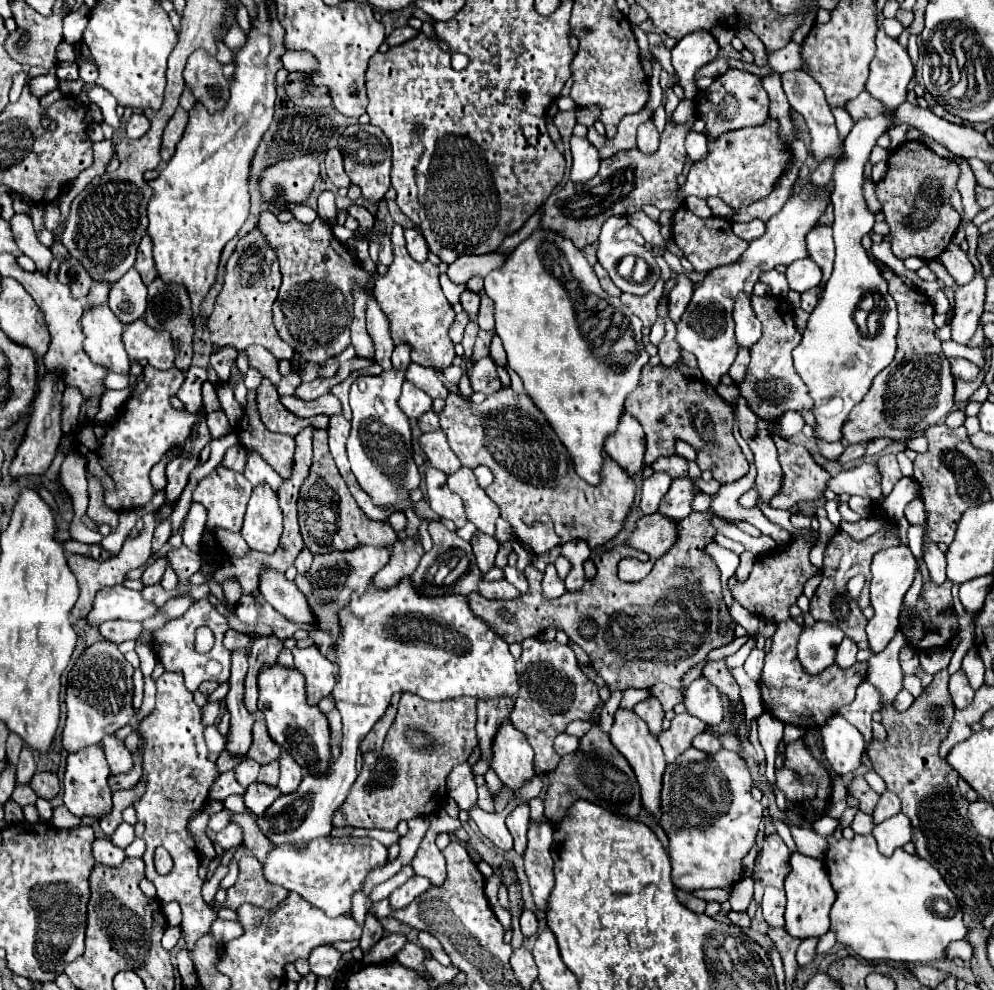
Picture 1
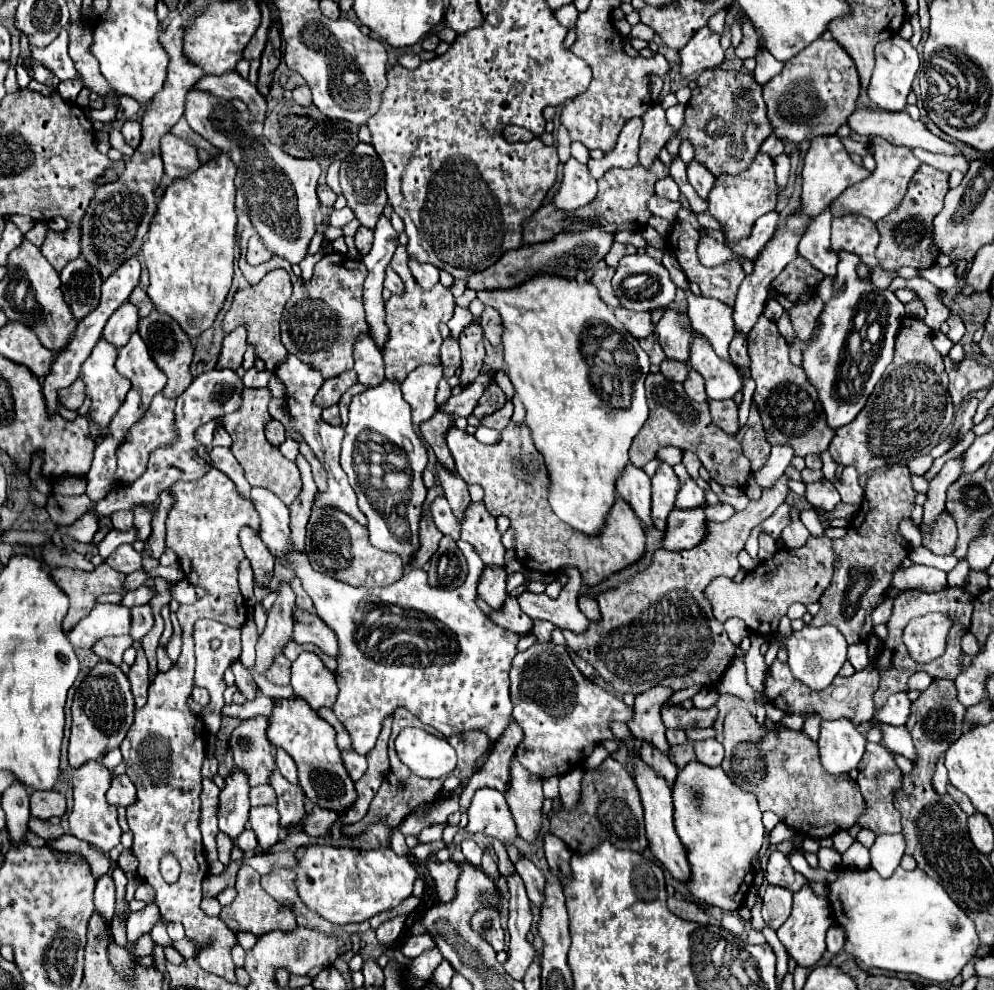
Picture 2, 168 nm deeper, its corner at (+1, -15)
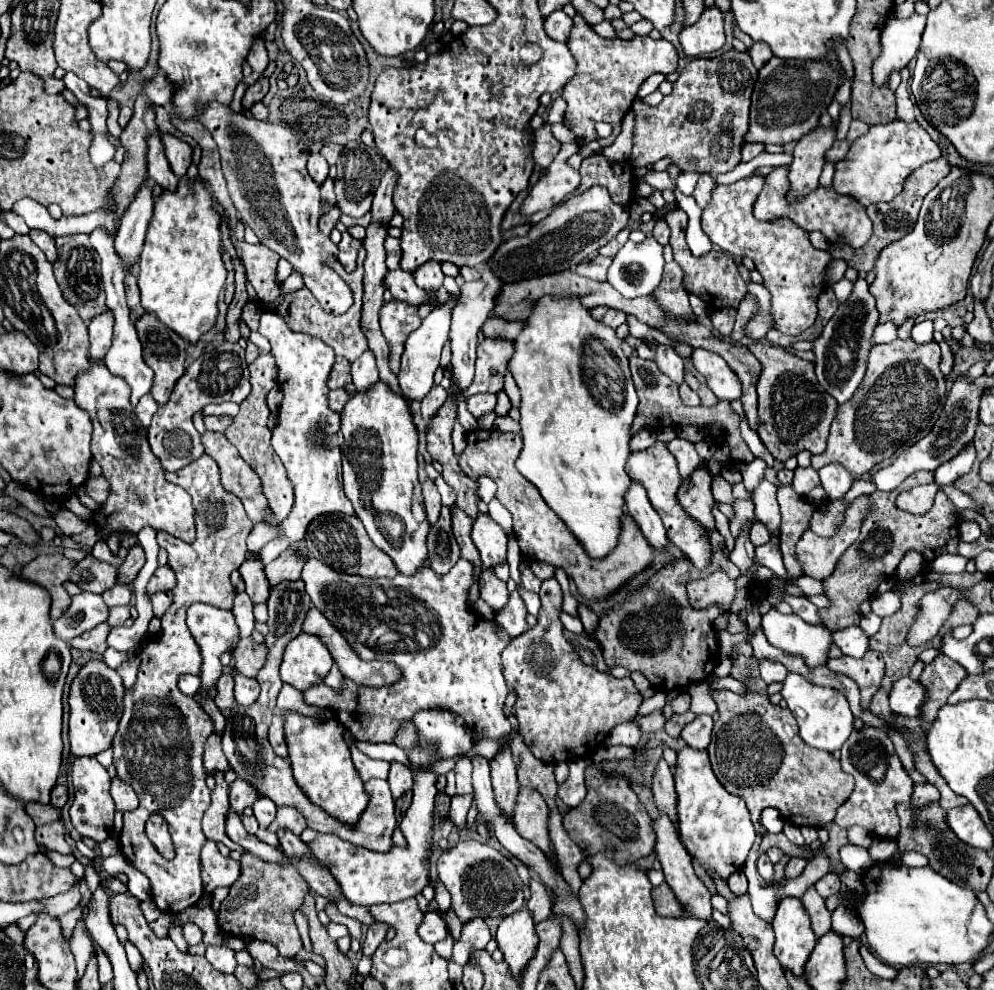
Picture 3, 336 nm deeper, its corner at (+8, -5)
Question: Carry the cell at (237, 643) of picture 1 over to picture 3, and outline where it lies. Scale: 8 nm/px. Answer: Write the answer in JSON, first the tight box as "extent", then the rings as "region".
{"extent":[234,673,260,707],"region":[[[236,673],[234,677],[236,677],[234,693],[236,693],[238,705],[242,705],[242,707],[252,705],[252,703],[258,699],[258,695],[260,695],[260,685],[258,685],[258,681],[256,681],[256,679],[242,677],[240,673]]]}

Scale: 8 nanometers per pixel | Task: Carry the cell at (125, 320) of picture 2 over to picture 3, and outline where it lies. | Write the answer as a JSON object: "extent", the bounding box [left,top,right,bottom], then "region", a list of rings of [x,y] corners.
{"extent":[88,311,114,361],"region":[[[110,311],[94,317],[88,325],[90,331],[90,359],[100,361],[108,353],[112,345],[112,329],[114,329],[114,315]]]}

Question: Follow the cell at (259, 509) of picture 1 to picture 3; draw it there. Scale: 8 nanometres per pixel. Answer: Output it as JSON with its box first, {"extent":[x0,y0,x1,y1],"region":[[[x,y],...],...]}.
{"extent":[240,559,270,603],"region":[[[260,559],[256,561],[246,561],[240,567],[242,579],[246,583],[246,593],[250,595],[252,603],[266,603],[268,601],[268,593],[270,593],[270,583],[264,575],[264,565]]]}

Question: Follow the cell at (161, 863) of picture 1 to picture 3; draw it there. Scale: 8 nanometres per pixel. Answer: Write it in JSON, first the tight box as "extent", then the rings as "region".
{"extent":[146,813,174,859],"region":[[[158,813],[150,815],[150,819],[146,823],[146,835],[150,837],[150,841],[156,845],[156,849],[166,859],[174,857],[174,847],[172,847],[172,841],[170,841],[170,835],[168,835],[168,827],[166,827],[166,821],[164,821],[162,815],[158,815]]]}

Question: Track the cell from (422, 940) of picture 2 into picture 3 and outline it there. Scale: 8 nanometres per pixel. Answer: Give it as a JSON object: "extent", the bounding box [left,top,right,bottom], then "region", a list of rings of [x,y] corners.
{"extent":[418,911,448,943],"region":[[[428,911],[424,915],[422,925],[418,927],[418,935],[426,943],[436,943],[436,941],[442,941],[442,939],[448,937],[448,925],[438,911]]]}

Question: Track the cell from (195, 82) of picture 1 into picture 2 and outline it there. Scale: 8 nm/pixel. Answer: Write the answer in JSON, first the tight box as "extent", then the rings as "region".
{"extent":[185,91,323,263],"region":[[[189,91],[185,99],[185,119],[195,133],[205,137],[219,151],[231,155],[233,163],[239,167],[235,177],[237,209],[247,211],[265,247],[289,263],[299,263],[307,255],[315,227],[323,219],[317,199],[317,183],[321,175],[319,163],[315,159],[289,157],[279,145],[269,143],[263,135],[255,137],[245,115],[235,109],[233,121],[233,105],[207,91]]]}

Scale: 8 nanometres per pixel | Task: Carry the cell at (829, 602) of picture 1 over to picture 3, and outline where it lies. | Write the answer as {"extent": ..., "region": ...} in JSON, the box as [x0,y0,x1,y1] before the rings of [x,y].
{"extent":[820,471,960,631],"region":[[[918,471],[906,477],[906,481],[902,481],[898,489],[888,491],[888,493],[876,491],[870,495],[874,501],[874,507],[872,507],[872,513],[868,513],[866,523],[862,525],[860,537],[840,557],[834,573],[828,579],[824,579],[824,595],[830,599],[832,605],[828,609],[822,609],[820,615],[824,619],[824,625],[830,631],[840,631],[840,629],[860,623],[860,603],[870,599],[876,587],[894,575],[904,553],[918,551],[926,561],[932,561],[944,549],[948,549],[948,545],[950,545],[950,551],[958,549],[960,537],[958,537],[958,519],[954,517],[956,507],[944,491],[938,491],[936,503],[926,515],[912,515],[896,507],[896,497],[902,491],[908,491],[916,485],[933,482],[933,474],[932,471]]]}

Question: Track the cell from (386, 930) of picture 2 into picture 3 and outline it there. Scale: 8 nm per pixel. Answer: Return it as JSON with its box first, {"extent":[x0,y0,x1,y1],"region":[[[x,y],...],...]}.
{"extent":[362,923,388,957],"region":[[[376,923],[376,925],[368,927],[368,933],[366,933],[366,939],[364,939],[364,945],[362,945],[364,957],[372,957],[374,955],[378,945],[386,939],[386,931],[388,931],[386,923]]]}

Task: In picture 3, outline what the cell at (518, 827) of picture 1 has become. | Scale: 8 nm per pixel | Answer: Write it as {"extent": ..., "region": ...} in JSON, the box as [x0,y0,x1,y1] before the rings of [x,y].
{"extent":[528,879,552,923],"region":[[[538,879],[530,881],[530,893],[532,893],[532,897],[528,901],[528,911],[532,913],[534,921],[540,923],[552,915],[552,899],[550,899],[546,887]]]}

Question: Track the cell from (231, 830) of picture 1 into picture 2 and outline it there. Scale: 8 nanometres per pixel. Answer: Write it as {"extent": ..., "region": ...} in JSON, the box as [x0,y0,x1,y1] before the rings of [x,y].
{"extent":[233,829,257,853],"region":[[[247,829],[247,831],[243,831],[237,839],[233,839],[233,845],[239,847],[243,853],[247,853],[247,851],[253,851],[253,849],[257,847],[257,839],[255,839],[253,831]]]}

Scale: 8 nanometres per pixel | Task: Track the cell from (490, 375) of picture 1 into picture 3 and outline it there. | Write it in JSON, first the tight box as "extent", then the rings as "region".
{"extent":[466,393,496,419],"region":[[[490,393],[472,395],[466,403],[468,403],[468,411],[470,411],[476,419],[480,419],[480,417],[484,417],[486,413],[494,411],[494,407],[496,407],[496,395],[490,395]]]}

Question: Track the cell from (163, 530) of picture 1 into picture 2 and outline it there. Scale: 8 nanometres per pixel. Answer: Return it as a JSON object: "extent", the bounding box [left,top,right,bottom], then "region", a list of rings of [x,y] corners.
{"extent":[125,571,151,591],"region":[[[135,571],[135,573],[127,575],[127,581],[125,581],[125,587],[129,587],[129,589],[133,591],[133,589],[137,589],[137,587],[145,585],[145,581],[149,581],[149,579],[151,579],[151,575],[149,575],[147,571]]]}

